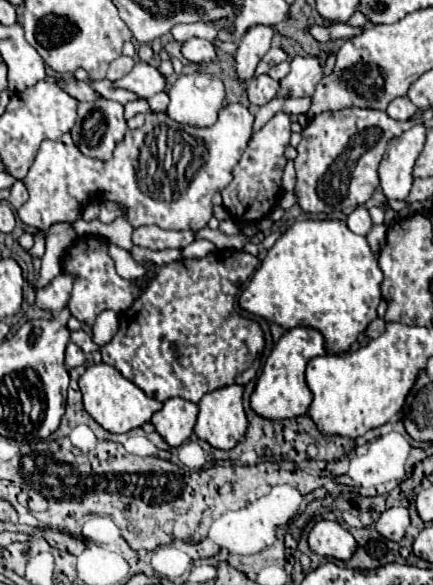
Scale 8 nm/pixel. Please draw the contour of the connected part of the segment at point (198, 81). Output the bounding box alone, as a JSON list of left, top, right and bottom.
[167,72,223,128]

